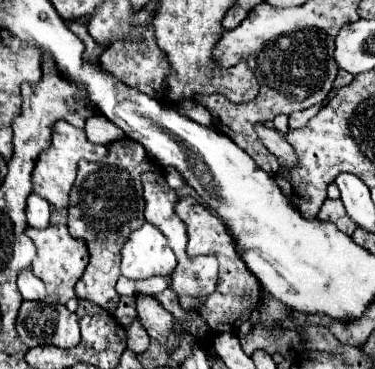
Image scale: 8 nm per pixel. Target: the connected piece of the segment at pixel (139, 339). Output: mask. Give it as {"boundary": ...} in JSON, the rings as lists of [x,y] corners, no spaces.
{"boundary":[[[132,321],[132,325],[126,329],[126,335],[128,335],[128,349],[130,351],[134,351],[134,353],[144,353],[146,351],[148,333],[138,321]]]}

